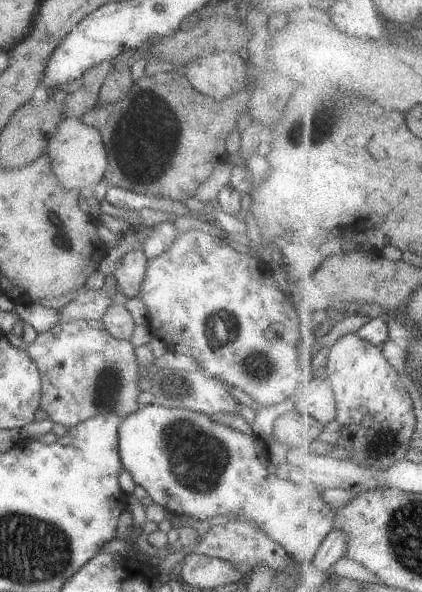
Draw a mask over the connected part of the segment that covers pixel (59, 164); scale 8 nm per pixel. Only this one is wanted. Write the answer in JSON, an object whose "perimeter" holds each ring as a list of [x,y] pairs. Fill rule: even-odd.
{"perimeter":[[[63,117],[48,138],[44,150],[50,167],[58,183],[68,190],[80,191],[82,188],[93,188],[101,180],[107,166],[107,153],[103,148],[99,131],[83,124],[79,118]]]}

